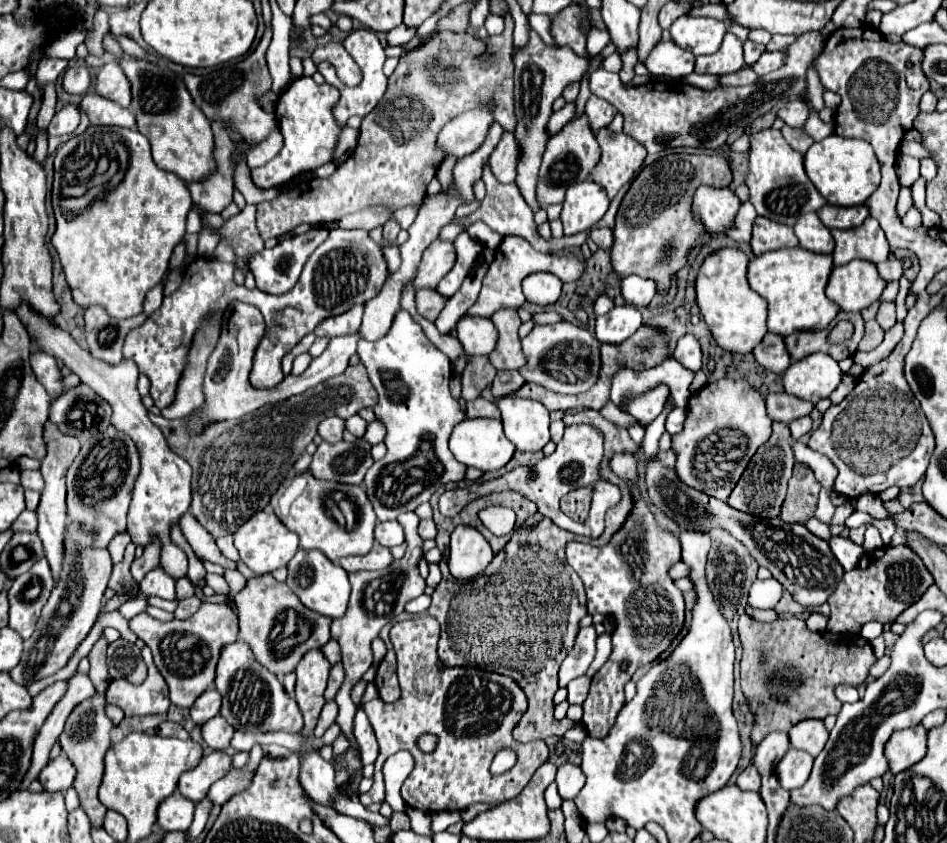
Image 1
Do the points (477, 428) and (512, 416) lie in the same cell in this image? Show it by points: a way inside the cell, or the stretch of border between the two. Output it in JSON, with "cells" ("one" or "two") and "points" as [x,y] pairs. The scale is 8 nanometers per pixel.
{"cells":"two","points":[[501,418],[501,420],[503,421],[504,433],[506,434],[506,437],[516,446],[517,450]]}

